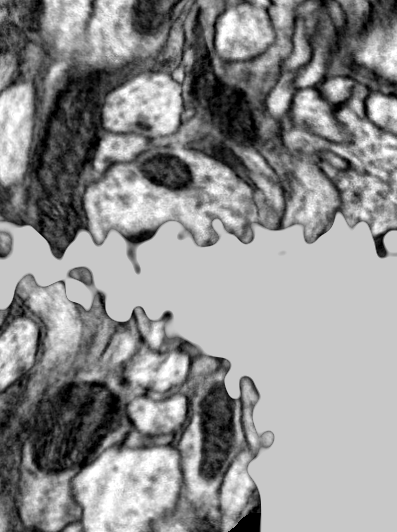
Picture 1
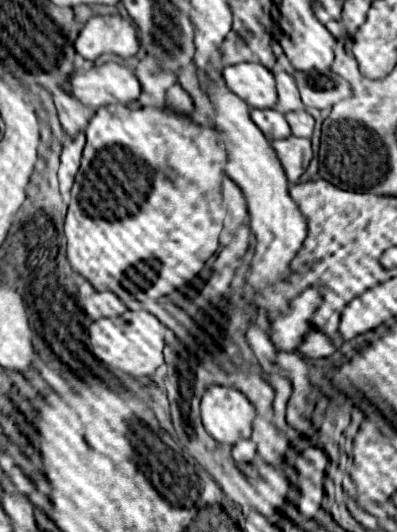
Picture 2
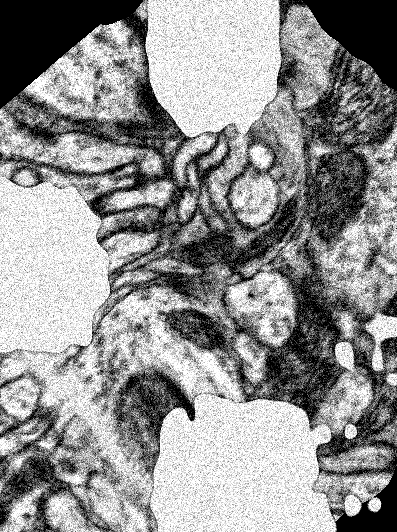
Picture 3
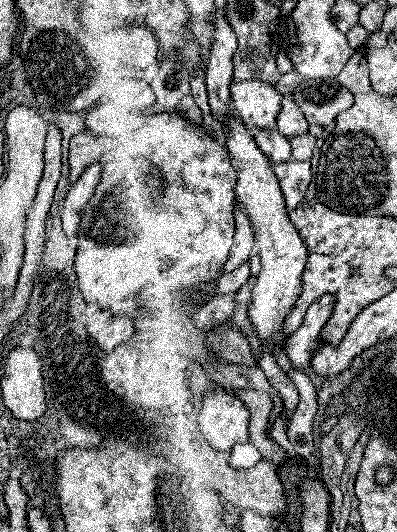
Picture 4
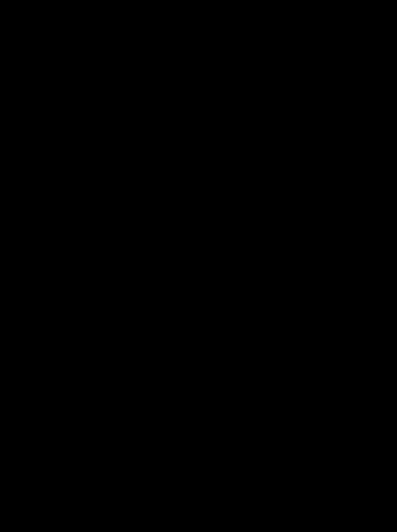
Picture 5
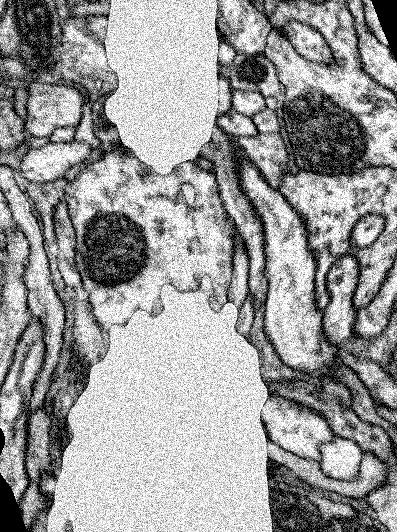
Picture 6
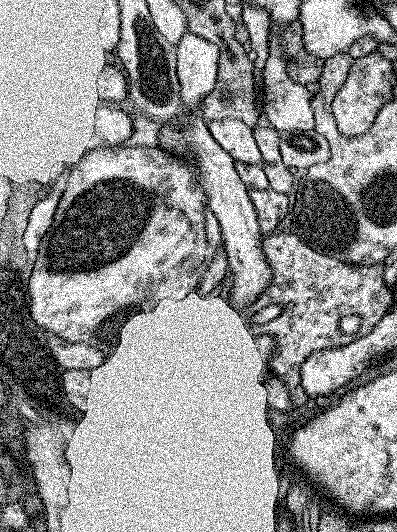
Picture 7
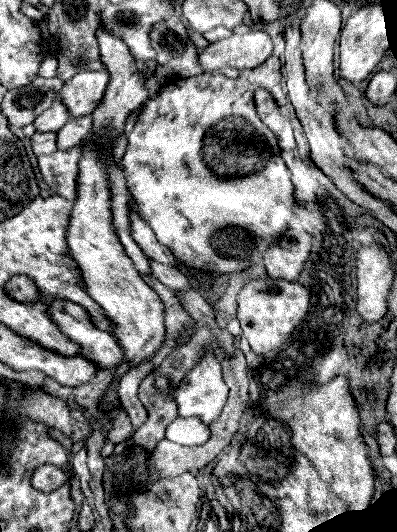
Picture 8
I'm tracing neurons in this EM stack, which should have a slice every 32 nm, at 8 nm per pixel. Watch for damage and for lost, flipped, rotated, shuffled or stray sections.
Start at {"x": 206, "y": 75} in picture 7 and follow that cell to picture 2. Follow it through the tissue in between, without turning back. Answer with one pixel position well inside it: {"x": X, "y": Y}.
{"x": 210, "y": 4}

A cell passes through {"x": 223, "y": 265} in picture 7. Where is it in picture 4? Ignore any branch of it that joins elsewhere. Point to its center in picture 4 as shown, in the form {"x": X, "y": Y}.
{"x": 230, "y": 284}

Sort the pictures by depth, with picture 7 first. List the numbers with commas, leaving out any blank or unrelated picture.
7, 1, 2, 3, 4, 8, 6

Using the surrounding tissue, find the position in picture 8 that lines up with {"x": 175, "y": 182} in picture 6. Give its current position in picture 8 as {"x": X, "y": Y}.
{"x": 151, "y": 140}

